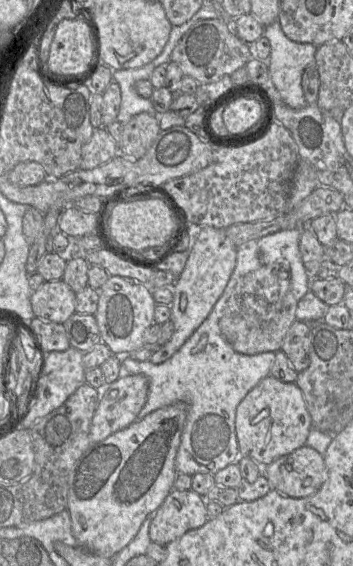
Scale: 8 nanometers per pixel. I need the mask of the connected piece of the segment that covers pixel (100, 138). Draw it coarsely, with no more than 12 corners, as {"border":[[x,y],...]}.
{"border":[[105,127],[81,150],[79,169],[91,170],[119,153]]}

